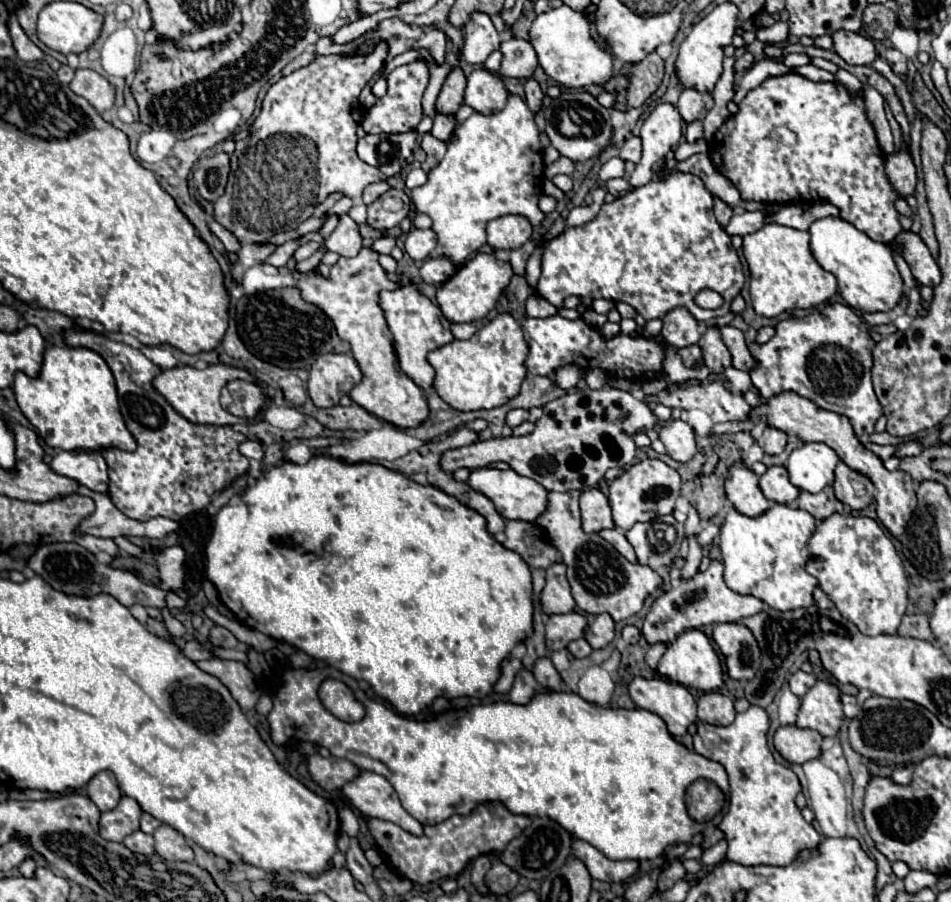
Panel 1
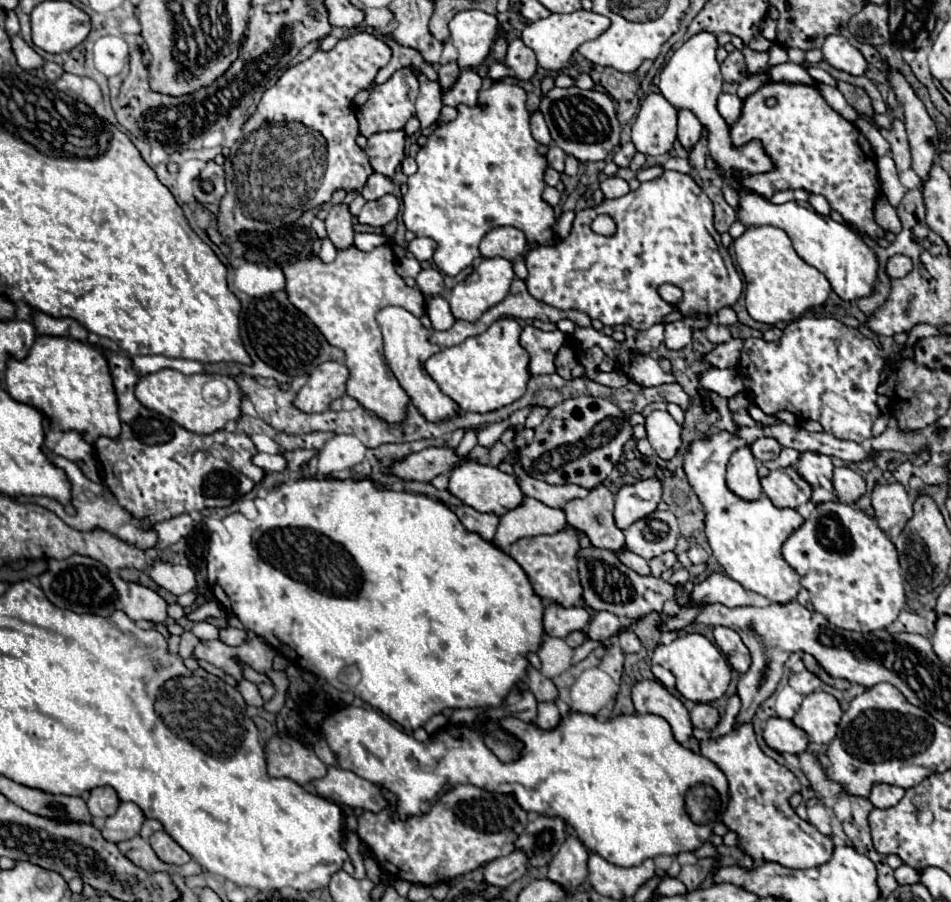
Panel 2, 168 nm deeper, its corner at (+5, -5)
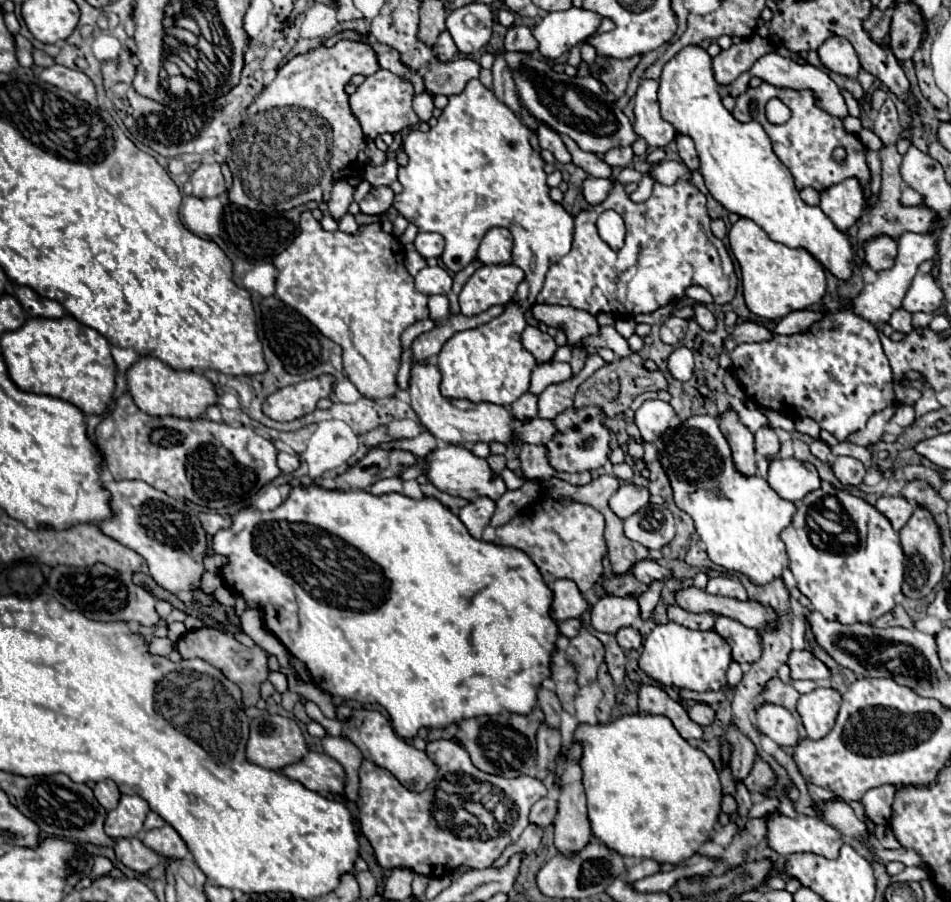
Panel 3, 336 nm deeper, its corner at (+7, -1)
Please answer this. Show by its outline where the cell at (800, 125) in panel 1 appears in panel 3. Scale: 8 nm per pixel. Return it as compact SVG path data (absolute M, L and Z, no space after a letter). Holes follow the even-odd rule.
M761 83L757 89L747 89L743 95L737 97L737 105L733 109L735 119L739 121L751 121L755 119L757 123L763 125L765 133L769 135L771 143L773 143L773 153L779 157L779 161L791 171L793 179L795 179L795 187L801 191L805 187L813 187L817 191L823 191L835 183L845 181L847 177L857 177L863 185L869 183L871 173L865 161L865 147L859 141L857 135L851 135L843 129L841 119L835 119L833 115L827 115L825 111L819 111L819 107L815 107L815 99L809 91L783 91L779 87L771 87L769 83ZM771 97L779 97L789 109L791 109L791 119L783 125L773 125L767 121L765 117L765 105ZM751 101L757 101L757 115L753 117L751 113ZM843 147L847 151L847 159L845 163L837 163L831 153L833 149Z

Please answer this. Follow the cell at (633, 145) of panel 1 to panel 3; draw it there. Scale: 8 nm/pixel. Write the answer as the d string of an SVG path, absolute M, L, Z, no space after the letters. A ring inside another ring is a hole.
M617 147L617 149L611 149L605 153L603 161L611 167L627 167L631 161L633 161L633 149L631 147Z

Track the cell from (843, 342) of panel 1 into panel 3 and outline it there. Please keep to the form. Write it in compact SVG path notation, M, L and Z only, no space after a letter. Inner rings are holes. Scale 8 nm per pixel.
M849 309L825 315L821 321L813 323L811 329L805 333L789 337L775 335L771 341L737 345L729 353L729 357L733 359L731 371L759 407L793 415L793 419L811 417L813 421L819 423L821 429L829 431L839 441L845 441L847 435L859 429L865 429L865 423L869 421L871 415L895 403L893 371L889 359L883 353L879 331L869 321L857 317Z

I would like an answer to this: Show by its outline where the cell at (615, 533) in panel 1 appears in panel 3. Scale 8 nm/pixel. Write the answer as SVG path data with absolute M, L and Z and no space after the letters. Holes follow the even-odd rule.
M645 559L645 561L635 563L635 567L633 567L631 571L633 571L633 575L635 575L641 583L645 583L645 585L651 585L653 581L667 581L667 579L673 577L673 573L671 573L669 569L657 565L657 563L651 561L651 559Z

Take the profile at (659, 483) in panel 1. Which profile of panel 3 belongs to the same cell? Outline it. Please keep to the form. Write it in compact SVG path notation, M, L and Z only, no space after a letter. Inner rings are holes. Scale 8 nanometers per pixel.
M623 483L617 493L611 497L609 507L619 519L627 519L637 513L641 507L649 503L649 491L645 487L637 487L633 483Z

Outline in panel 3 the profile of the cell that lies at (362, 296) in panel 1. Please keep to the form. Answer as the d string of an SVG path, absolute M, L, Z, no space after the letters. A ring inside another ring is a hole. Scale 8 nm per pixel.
M301 213L299 235L281 251L273 265L279 275L275 279L275 295L307 317L325 337L339 343L343 349L343 371L347 379L369 399L393 397L397 391L397 371L401 363L401 333L415 321L427 319L427 295L415 291L413 277L403 265L403 243L381 229L381 223L361 225L357 235L343 231L325 231L321 223L309 213Z

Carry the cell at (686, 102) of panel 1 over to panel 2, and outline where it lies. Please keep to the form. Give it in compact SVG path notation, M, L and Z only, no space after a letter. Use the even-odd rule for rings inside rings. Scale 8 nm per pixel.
M679 109L677 111L677 137L685 149L693 147L699 141L701 135L701 121L689 111Z

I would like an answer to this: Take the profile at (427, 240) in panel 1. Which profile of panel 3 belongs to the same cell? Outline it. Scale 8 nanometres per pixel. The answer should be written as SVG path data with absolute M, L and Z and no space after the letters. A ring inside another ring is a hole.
M419 233L413 245L425 259L429 259L429 257L441 257L445 241L439 233Z

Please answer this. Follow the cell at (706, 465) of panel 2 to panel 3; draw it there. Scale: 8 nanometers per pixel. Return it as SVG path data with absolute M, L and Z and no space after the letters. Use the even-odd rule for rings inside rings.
M691 415L679 427L671 427L659 441L659 459L671 481L675 505L691 515L709 559L729 571L747 575L765 585L781 577L787 563L781 531L791 523L795 505L781 499L763 477L741 475L729 453L719 423L711 415Z

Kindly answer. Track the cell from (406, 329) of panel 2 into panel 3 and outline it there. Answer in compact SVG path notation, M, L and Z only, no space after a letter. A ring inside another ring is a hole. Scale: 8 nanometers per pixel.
M433 363L427 367L411 367L411 407L417 413L419 421L425 429L437 439L447 445L473 445L473 443L493 443L499 441L503 445L545 445L555 435L555 423L551 419L533 417L533 419L517 419L507 407L495 403L471 403L463 399L447 399L439 391L439 369Z

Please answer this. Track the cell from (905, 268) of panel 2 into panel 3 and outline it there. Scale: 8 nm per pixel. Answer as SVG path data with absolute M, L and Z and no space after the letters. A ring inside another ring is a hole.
M877 235L865 241L865 263L873 271L893 267L895 255L897 255L897 241L889 235Z

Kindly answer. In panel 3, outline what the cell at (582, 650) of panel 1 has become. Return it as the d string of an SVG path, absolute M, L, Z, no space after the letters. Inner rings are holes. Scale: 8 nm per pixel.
M567 619L567 621L559 621L557 623L559 625L559 631L561 631L561 635L565 635L565 637L575 637L577 633L579 633L579 629L581 629L581 621L579 619Z

